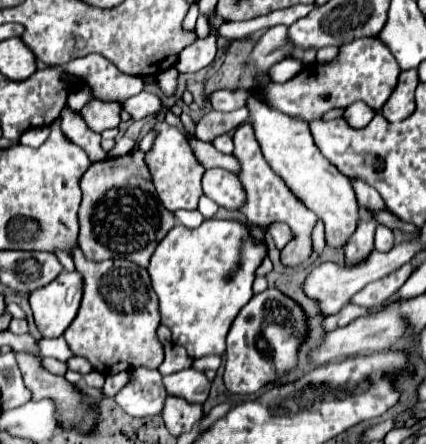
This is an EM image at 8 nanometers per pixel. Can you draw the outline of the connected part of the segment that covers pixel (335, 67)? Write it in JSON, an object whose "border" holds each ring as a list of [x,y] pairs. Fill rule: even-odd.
{"border":[[[359,38],[359,40],[343,46],[339,52],[339,58],[335,62],[307,64],[295,78],[291,78],[285,84],[259,82],[255,86],[237,86],[233,90],[217,90],[209,98],[211,98],[215,112],[235,112],[239,108],[245,108],[249,98],[255,96],[261,102],[267,102],[269,106],[273,106],[275,110],[279,110],[283,114],[299,116],[307,122],[313,122],[313,120],[321,118],[321,114],[327,112],[329,108],[337,108],[337,106],[347,108],[357,100],[367,102],[369,106],[373,106],[379,112],[381,106],[391,96],[391,92],[397,84],[399,72],[401,70],[397,66],[397,60],[393,58],[393,54],[389,52],[389,48],[385,44],[381,44],[377,38]]]}

